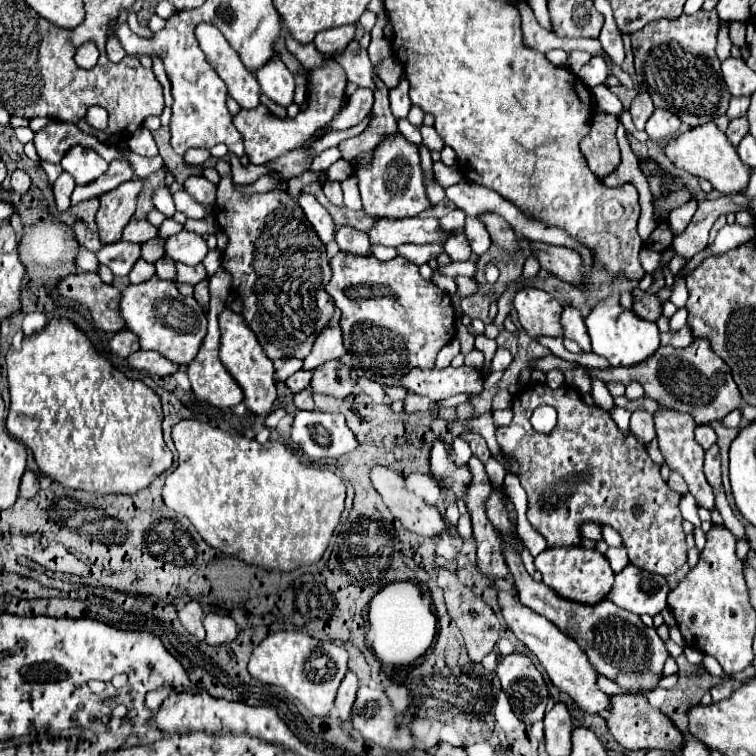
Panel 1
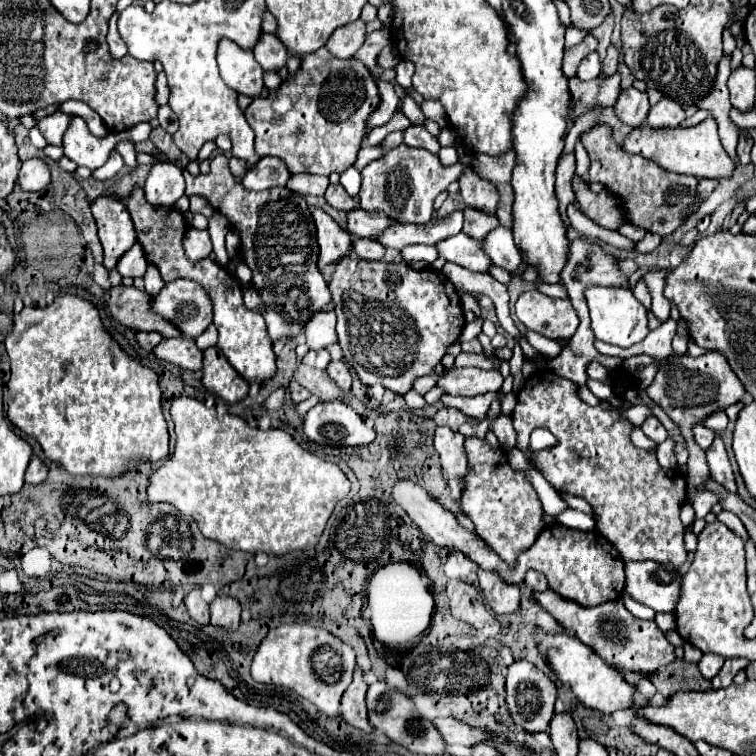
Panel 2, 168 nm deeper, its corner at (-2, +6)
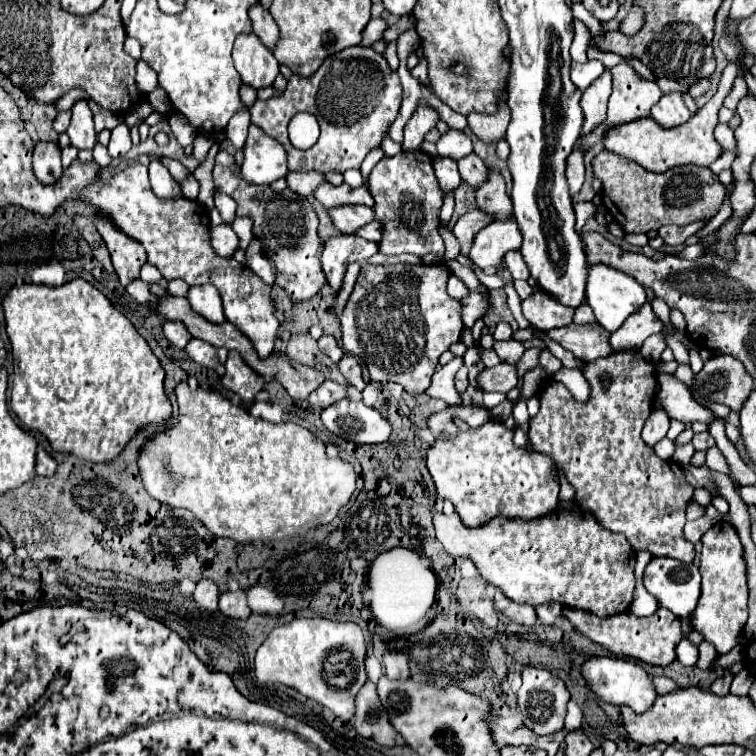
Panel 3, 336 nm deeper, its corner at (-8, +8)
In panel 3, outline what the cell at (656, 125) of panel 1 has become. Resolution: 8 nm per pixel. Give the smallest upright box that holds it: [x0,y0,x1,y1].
[652,93,692,127]

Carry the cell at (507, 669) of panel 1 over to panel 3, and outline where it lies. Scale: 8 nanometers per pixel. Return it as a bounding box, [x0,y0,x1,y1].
[518,667,570,735]

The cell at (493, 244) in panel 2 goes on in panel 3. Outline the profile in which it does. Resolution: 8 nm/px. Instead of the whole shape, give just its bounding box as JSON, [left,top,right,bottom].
[506,251,530,281]

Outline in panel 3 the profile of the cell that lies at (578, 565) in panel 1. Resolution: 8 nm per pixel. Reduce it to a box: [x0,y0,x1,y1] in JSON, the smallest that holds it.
[432,505,636,617]

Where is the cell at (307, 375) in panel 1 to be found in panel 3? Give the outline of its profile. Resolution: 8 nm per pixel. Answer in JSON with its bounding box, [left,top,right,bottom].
[318,335,344,363]

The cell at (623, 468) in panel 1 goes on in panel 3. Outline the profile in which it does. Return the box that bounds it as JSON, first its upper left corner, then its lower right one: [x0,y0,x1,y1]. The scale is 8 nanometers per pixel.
[530,349,694,563]

